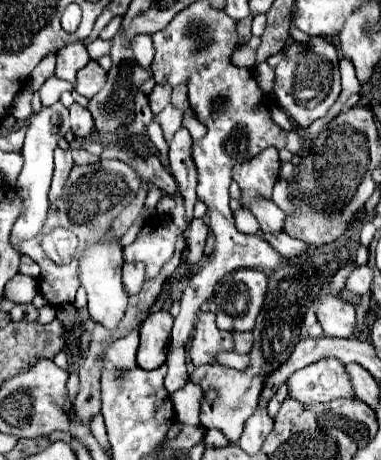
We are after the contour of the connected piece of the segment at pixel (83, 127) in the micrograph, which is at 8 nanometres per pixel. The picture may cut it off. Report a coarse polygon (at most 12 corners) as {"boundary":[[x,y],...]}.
{"boundary":[[73,103],[71,129],[85,137],[93,129],[89,109]]}

